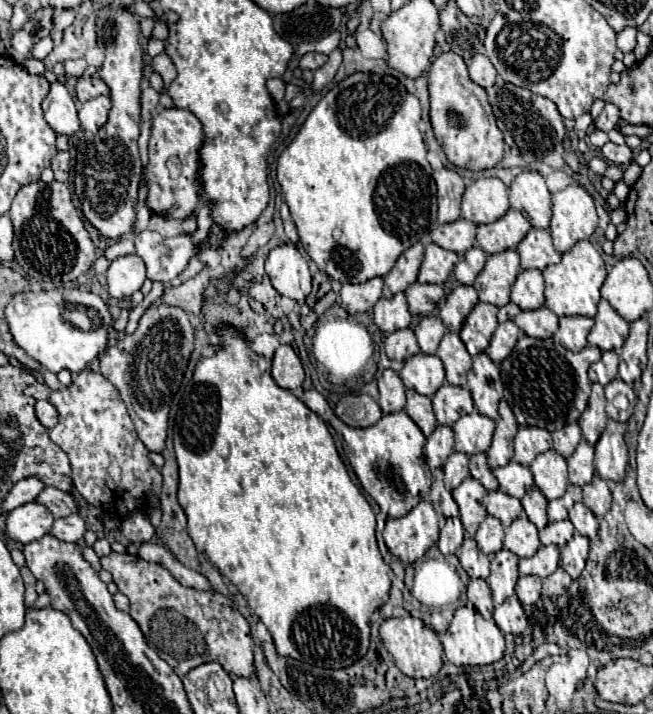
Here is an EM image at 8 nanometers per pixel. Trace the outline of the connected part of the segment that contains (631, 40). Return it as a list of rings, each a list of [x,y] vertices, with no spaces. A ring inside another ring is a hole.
[[[626,28],[626,30],[622,30],[618,36],[616,36],[616,46],[618,46],[618,50],[622,50],[622,52],[632,52],[634,50],[634,46],[636,46],[636,28]]]

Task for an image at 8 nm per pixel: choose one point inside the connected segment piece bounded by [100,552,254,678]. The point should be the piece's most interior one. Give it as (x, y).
(186, 627)

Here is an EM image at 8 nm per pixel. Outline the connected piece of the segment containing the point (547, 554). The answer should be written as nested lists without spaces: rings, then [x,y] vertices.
[[[542,546],[532,558],[522,558],[520,560],[520,574],[534,574],[540,578],[550,576],[560,564],[560,552],[558,546]]]

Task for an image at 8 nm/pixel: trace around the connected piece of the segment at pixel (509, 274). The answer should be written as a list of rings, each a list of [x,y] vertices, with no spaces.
[[[504,250],[492,254],[486,260],[484,270],[478,274],[474,288],[482,302],[494,304],[498,308],[510,302],[510,288],[520,272],[520,260],[514,250]]]

